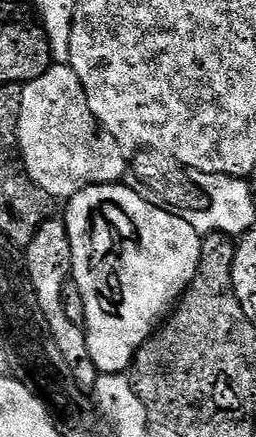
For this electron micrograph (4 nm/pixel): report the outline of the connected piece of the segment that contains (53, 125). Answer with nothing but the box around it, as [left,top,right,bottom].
[17,64,128,200]

